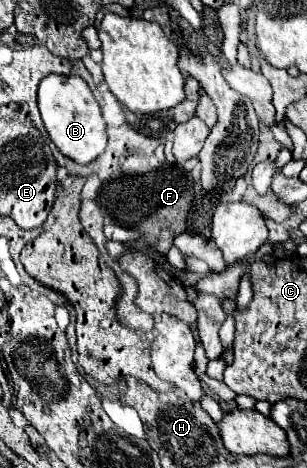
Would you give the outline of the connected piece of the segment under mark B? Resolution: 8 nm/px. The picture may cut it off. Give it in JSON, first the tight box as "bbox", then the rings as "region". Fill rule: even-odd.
{"bbox":[39,75,107,165],"region":[[[47,75],[39,83],[39,111],[51,141],[65,157],[73,159],[79,165],[89,165],[105,151],[105,143],[107,143],[105,121],[101,117],[101,109],[89,85],[81,77]]]}

